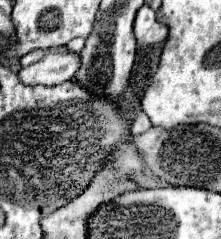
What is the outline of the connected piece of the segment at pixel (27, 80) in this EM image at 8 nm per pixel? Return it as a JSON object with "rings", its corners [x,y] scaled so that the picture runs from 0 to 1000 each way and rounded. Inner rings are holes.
{"rings":[[[226,218],[190,251],[100,285],[81,301],[90,343],[127,360],[199,351],[253,360],[299,335],[326,335],[362,285],[362,234],[344,218]]]}

